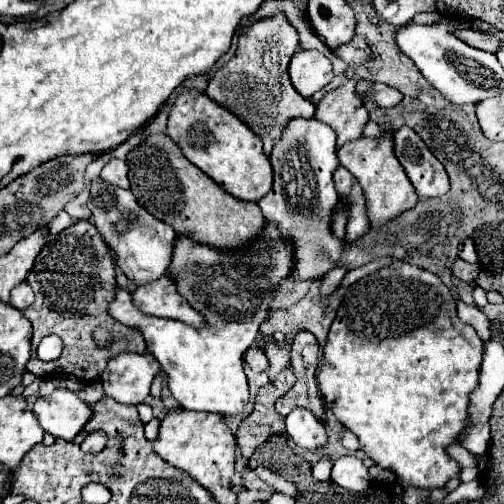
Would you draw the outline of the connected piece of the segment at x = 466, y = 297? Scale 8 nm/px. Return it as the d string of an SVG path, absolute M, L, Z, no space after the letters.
M453 278L453 284L457 289L459 298L468 305L475 305L472 300L472 288L468 283L459 280L459 278Z

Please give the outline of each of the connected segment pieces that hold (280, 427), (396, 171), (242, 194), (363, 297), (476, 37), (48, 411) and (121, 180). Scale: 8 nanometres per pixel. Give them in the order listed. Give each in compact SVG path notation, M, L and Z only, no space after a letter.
M287 366L273 382L259 388L253 412L247 418L243 418L235 434L243 458L251 458L259 444L263 444L269 436L281 434L285 430L285 418L277 414L275 400L281 398L293 384L295 376L291 366Z
M383 130L381 138L361 136L357 140L345 142L337 150L337 156L341 166L345 166L359 180L367 196L371 228L383 228L387 222L391 222L393 218L397 218L405 210L411 210L417 204L417 192L393 152L393 130Z
M195 88L179 92L169 112L167 134L181 146L185 158L217 180L221 188L241 200L259 202L271 190L271 164L263 152L263 142L227 108L213 102Z
M393 262L385 268L379 268L377 272L361 278L359 282L355 282L345 298L343 298L343 304L339 306L337 310L337 316L329 328L329 334L327 334L327 344L325 344L325 350L323 350L323 364L319 368L319 376L317 376L317 382L319 382L319 388L321 388L321 394L323 394L323 400L327 404L327 408L335 414L335 418L347 428L351 430L361 446L363 446L363 452L373 458L381 468L387 468L391 472L397 474L397 478L407 484L407 486L417 486L417 488L439 488L439 486L445 486L447 480L451 476L455 476L455 472L459 472L459 462L445 456L445 446L451 444L451 442L457 442L457 436L459 432L465 428L465 418L467 418L467 404L469 404L469 394L477 388L477 382L479 382L479 364L481 364L481 356L483 356L483 342L479 340L477 332L473 330L470 325L459 324L457 314L457 304L451 296L451 290L431 272L423 270L423 268L417 268L409 262Z
M463 30L459 32L459 38L467 44L471 44L473 48L485 50L485 52L497 52L499 50L499 38L485 34L485 32L477 32L477 30Z
M57 388L47 398L37 398L33 412L45 432L65 440L73 440L93 416L91 406L65 388Z
M109 160L109 164L101 170L101 178L105 178L107 182L113 182L115 186L129 188L127 164L123 160Z

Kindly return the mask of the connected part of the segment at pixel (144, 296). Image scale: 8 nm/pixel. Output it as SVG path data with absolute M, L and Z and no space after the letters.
M159 278L157 282L139 286L133 294L133 304L149 316L173 318L197 328L205 326L201 314L197 314L197 310L193 310L185 302L185 298L177 294L177 288L173 286L173 282L169 282L169 278Z

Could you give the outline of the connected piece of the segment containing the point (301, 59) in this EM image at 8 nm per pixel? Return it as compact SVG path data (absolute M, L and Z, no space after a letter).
M299 50L293 54L289 64L289 76L293 88L305 96L311 98L317 90L325 88L333 78L333 68L327 56L315 50Z

